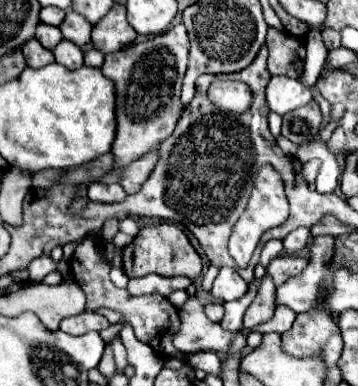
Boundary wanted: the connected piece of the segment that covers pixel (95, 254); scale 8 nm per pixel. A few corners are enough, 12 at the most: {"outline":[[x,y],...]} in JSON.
{"outline":[[83,238],[71,258],[87,310],[111,308],[161,356],[171,344],[177,308],[159,294],[131,296],[109,278],[101,240]]}

